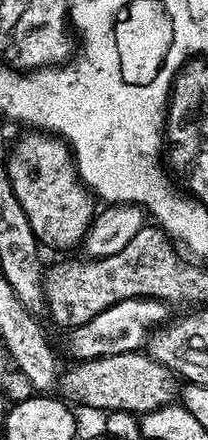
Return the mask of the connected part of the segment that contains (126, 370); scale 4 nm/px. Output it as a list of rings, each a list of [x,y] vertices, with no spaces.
[[[146,352],[105,355],[105,359],[89,359],[72,364],[72,369],[62,374],[58,392],[68,402],[80,401],[91,409],[108,413],[134,413],[142,415],[172,404],[177,397],[177,377],[161,363],[155,362]]]

